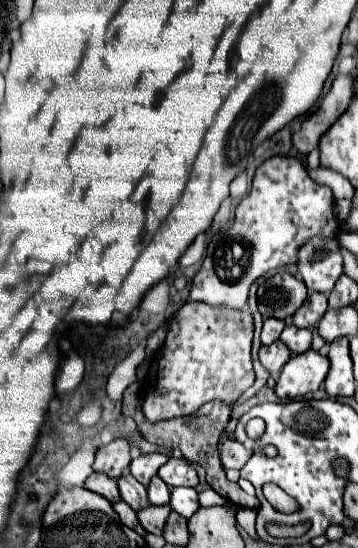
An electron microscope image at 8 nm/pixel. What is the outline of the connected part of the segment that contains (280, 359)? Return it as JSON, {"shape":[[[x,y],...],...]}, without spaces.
{"shape":[[[275,341],[275,343],[267,345],[267,347],[261,347],[261,351],[259,351],[259,361],[269,373],[279,371],[287,363],[289,357],[291,357],[289,349],[279,341]]]}

